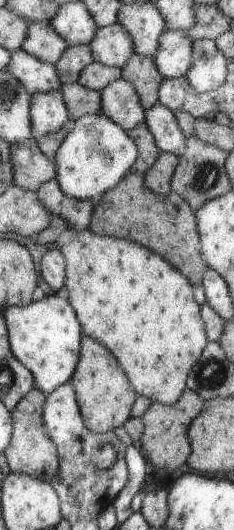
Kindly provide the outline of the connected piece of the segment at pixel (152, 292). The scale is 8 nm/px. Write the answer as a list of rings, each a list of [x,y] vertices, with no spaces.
[[[86,229],[77,231],[73,240],[59,250],[66,263],[64,293],[84,335],[101,342],[115,356],[138,396],[164,405],[175,404],[186,390],[191,368],[208,344],[201,308],[194,298],[194,287],[161,256],[131,240],[97,236]]]

